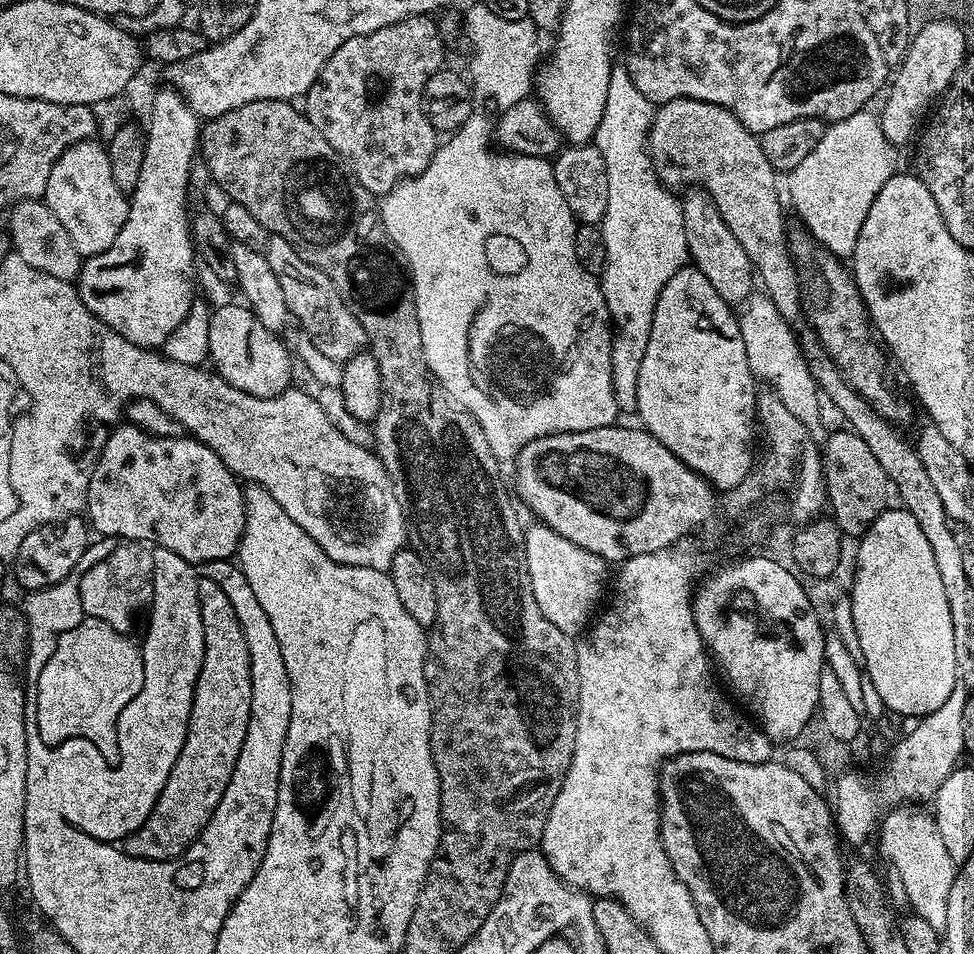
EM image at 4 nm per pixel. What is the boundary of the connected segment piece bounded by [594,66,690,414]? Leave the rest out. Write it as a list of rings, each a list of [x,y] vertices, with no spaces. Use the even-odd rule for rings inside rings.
[[[613,67],[610,86],[606,90],[606,110],[602,110],[602,122],[598,122],[594,143],[606,162],[606,182],[611,185],[608,217],[601,234],[606,237],[602,243],[602,248],[608,254],[605,292],[612,307],[610,323],[614,329],[610,354],[614,398],[624,414],[636,411],[638,366],[642,366],[642,354],[646,354],[646,342],[650,342],[650,326],[654,322],[654,306],[658,302],[658,294],[662,294],[662,286],[666,286],[666,282],[670,282],[670,278],[674,278],[674,274],[678,274],[678,270],[690,260],[680,200],[673,189],[665,188],[660,183],[648,153],[648,132],[652,128],[653,115],[652,101],[646,98],[646,94],[642,94],[642,90],[638,90],[638,86],[634,86],[627,67]]]

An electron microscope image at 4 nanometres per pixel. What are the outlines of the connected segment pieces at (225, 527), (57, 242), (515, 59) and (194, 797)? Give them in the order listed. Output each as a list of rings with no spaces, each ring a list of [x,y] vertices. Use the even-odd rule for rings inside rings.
[[[124,422],[112,429],[94,474],[90,478],[86,520],[104,538],[142,540],[157,544],[199,566],[215,560],[232,560],[237,555],[246,526],[244,488],[212,448],[187,435],[152,436]]]
[[[43,199],[19,200],[17,204],[11,205],[8,214],[6,231],[11,251],[20,256],[26,266],[34,266],[34,270],[42,270],[42,274],[50,274],[50,278],[62,278],[69,282],[79,277],[82,257],[74,248],[73,242],[70,242],[65,227]]]
[[[478,2],[465,14],[464,20],[462,16],[462,32],[463,28],[464,36],[472,47],[467,75],[470,77],[473,97],[496,96],[501,109],[519,100],[529,99],[541,59],[536,25],[529,19],[510,21],[506,17],[499,17],[484,2]]]
[[[200,578],[196,581],[196,589],[198,610],[202,618],[204,657],[202,670],[194,686],[186,738],[182,742],[178,762],[174,762],[174,770],[170,770],[170,778],[166,778],[166,786],[162,786],[158,802],[154,802],[154,810],[150,810],[146,822],[142,822],[138,830],[125,836],[122,841],[126,854],[143,860],[177,859],[199,838],[202,830],[210,822],[214,810],[218,810],[222,794],[226,794],[226,786],[230,786],[230,778],[234,774],[234,766],[238,766],[238,754],[242,754],[242,742],[246,742],[246,730],[250,726],[252,663],[246,634],[242,634],[242,622],[238,622],[238,614],[234,614],[234,605],[230,603],[230,598],[226,598],[226,593],[223,592],[222,586],[218,586],[218,582]]]

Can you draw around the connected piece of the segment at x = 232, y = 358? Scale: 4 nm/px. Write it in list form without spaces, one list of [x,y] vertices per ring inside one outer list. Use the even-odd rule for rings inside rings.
[[[239,303],[212,308],[208,360],[216,375],[234,386],[234,390],[242,390],[254,398],[274,398],[293,387],[293,353],[290,348],[288,353],[287,346],[280,341],[277,333],[266,330],[266,326],[258,322],[251,308]]]

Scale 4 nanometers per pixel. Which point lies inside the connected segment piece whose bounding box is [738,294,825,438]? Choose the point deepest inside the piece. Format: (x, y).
(773, 351)

